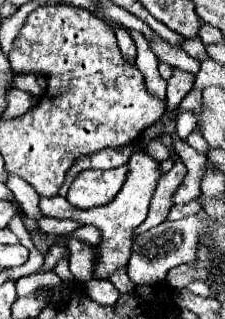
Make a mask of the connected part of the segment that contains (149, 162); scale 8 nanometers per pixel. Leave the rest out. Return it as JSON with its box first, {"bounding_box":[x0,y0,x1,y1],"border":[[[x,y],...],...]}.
{"bounding_box":[39,152,161,280],"border":[[[135,152],[129,162],[139,162],[139,164],[129,164],[127,180],[125,180],[121,192],[117,194],[117,198],[111,204],[77,212],[75,206],[67,204],[67,200],[63,196],[41,198],[41,202],[39,202],[43,214],[47,214],[51,218],[73,218],[73,220],[81,220],[85,224],[95,224],[101,230],[103,242],[97,248],[97,278],[101,278],[101,280],[107,280],[107,276],[113,270],[117,270],[117,268],[127,264],[129,254],[131,254],[133,230],[145,220],[145,216],[149,212],[151,196],[153,196],[153,192],[157,188],[157,178],[161,178],[161,162],[155,160],[153,156],[149,156],[145,152]]]}

